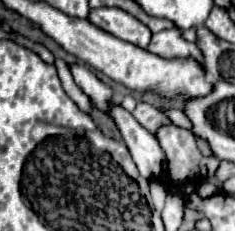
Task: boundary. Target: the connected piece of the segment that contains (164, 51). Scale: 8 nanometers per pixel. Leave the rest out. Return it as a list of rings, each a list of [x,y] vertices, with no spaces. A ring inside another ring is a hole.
[[[169,29],[169,31],[159,31],[151,35],[151,41],[147,45],[149,51],[155,55],[173,59],[177,55],[193,55],[193,59],[201,59],[201,51],[195,43],[189,43],[181,37],[179,29]]]

